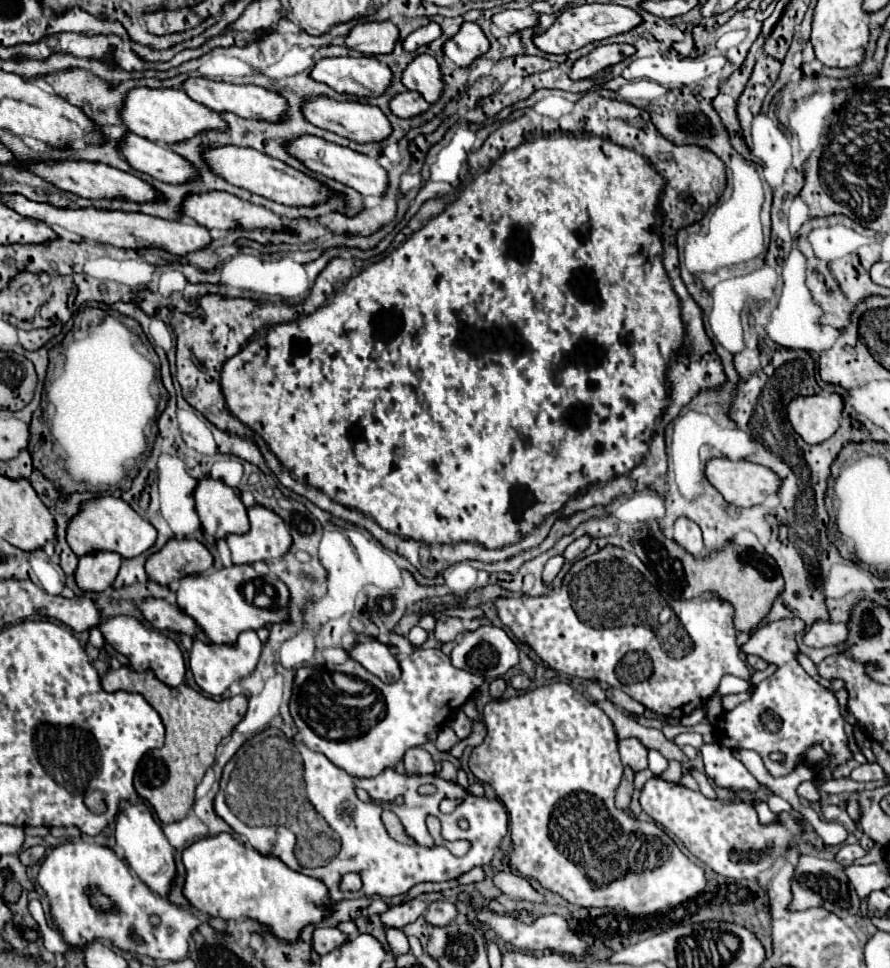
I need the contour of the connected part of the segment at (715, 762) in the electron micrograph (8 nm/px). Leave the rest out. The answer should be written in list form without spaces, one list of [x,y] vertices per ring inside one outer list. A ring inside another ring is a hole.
[[[681,732],[675,736],[675,744],[679,748],[683,748],[683,744],[691,744],[693,748],[701,750],[705,772],[719,786],[729,790],[747,790],[751,794],[759,788],[759,782],[751,776],[743,762],[737,760],[723,744],[707,744],[699,732]]]

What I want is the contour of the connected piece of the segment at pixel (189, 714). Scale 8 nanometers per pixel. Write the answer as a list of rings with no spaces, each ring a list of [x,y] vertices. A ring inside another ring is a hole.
[[[121,666],[119,670],[107,670],[107,674],[103,676],[103,688],[107,692],[139,692],[159,712],[167,730],[165,744],[163,748],[151,750],[141,758],[139,768],[135,772],[135,790],[141,798],[149,800],[149,804],[155,808],[157,818],[163,824],[183,820],[195,802],[197,784],[203,780],[207,768],[215,760],[217,744],[227,734],[231,734],[235,724],[241,722],[241,718],[245,716],[249,702],[247,696],[239,694],[215,700],[203,696],[187,684],[181,684],[179,688],[169,688],[167,684],[159,682],[151,670],[137,674],[127,666]],[[133,678],[141,682],[133,682]]]

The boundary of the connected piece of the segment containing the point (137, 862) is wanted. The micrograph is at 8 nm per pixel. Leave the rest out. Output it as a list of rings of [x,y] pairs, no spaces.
[[[143,802],[131,804],[125,810],[121,810],[115,818],[115,838],[117,844],[125,852],[125,860],[129,862],[129,868],[159,896],[167,896],[171,878],[175,876],[175,860],[173,860],[173,846],[169,844],[167,836],[163,834],[161,824],[155,820],[149,806]]]

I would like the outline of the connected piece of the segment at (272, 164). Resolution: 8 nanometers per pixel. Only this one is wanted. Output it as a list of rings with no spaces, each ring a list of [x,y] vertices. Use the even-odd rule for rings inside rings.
[[[203,146],[201,156],[205,160],[205,164],[209,166],[209,170],[227,180],[233,186],[245,188],[253,194],[265,196],[269,200],[275,200],[279,204],[289,204],[289,206],[311,206],[311,204],[321,204],[327,200],[327,196],[331,194],[325,186],[321,186],[317,180],[313,180],[311,176],[271,158],[265,156],[263,152],[257,152],[253,148],[241,148],[241,146]]]

